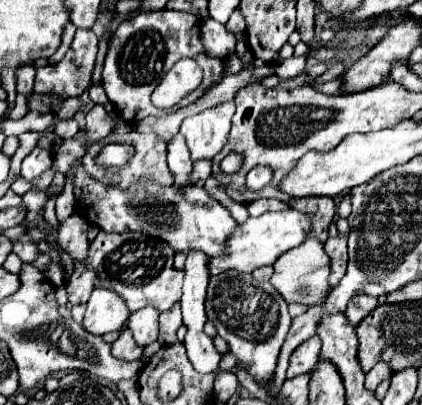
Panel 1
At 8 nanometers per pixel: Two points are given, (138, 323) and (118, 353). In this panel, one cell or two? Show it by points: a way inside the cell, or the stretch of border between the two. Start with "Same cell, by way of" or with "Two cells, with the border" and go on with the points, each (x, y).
Two cells, with the border (128, 328), (131, 330), (131, 333), (133, 334), (134, 342), (137, 343), (139, 347), (144, 348)

